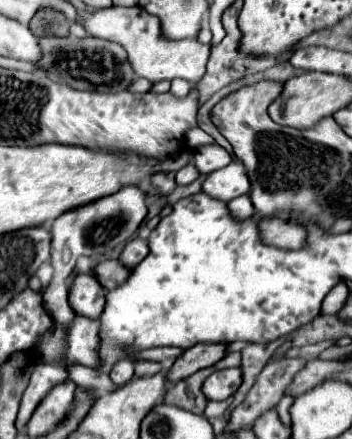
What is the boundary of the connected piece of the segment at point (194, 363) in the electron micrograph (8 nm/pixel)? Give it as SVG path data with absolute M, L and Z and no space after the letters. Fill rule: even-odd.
M201 343L187 349L167 371L167 381L177 383L203 367L215 365L225 355L225 343Z

